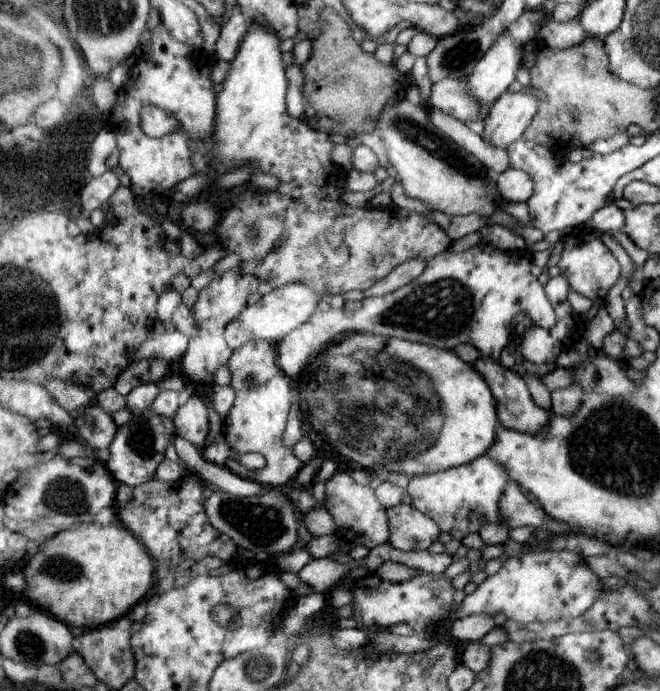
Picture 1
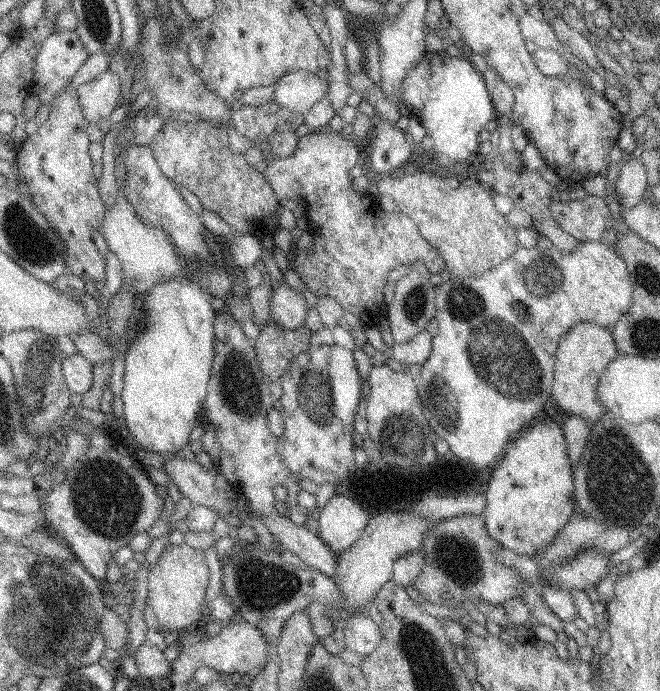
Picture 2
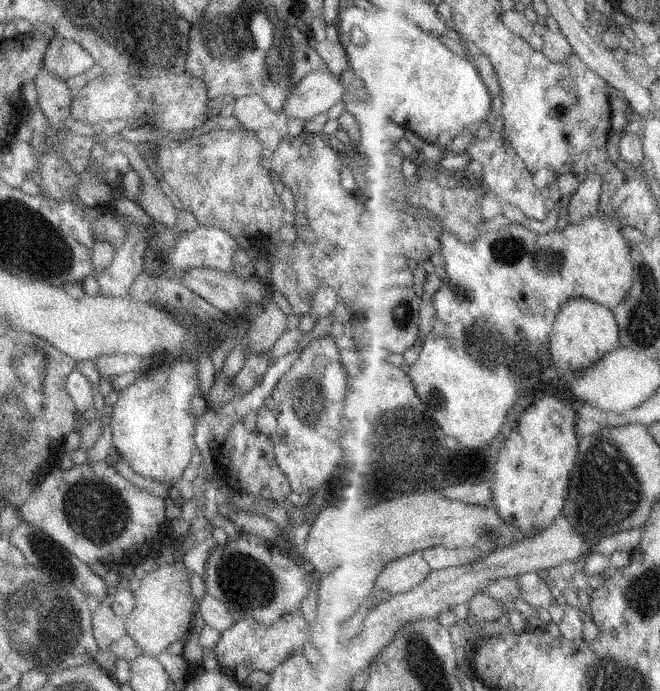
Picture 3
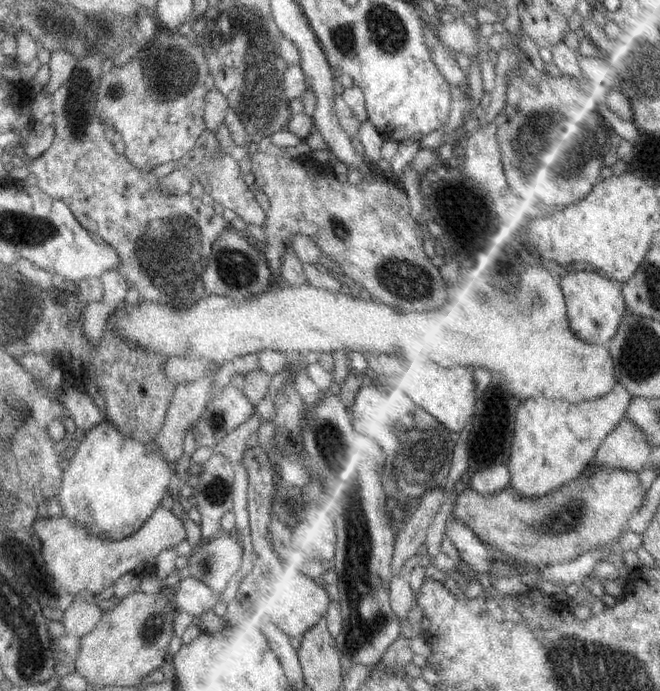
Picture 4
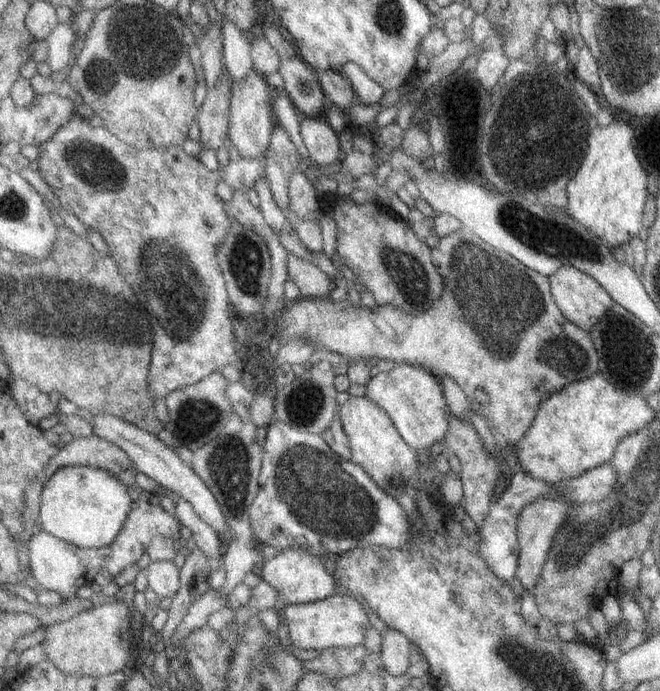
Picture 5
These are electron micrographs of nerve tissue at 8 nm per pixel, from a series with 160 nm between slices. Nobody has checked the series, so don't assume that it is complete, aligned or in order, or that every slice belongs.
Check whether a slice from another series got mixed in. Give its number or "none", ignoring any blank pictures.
1

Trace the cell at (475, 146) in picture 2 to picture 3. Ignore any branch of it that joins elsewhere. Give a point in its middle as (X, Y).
(423, 86)

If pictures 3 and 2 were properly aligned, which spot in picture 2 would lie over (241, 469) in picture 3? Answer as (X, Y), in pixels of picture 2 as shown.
(242, 463)

